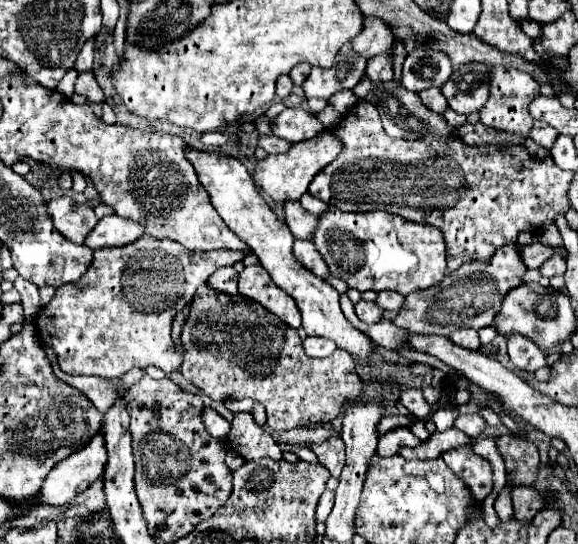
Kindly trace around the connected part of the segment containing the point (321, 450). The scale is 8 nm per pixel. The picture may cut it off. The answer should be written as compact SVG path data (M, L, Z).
M333 437L331 441L325 441L321 445L309 445L309 449L317 455L319 463L325 465L333 477L341 475L345 463L345 445L339 437Z

